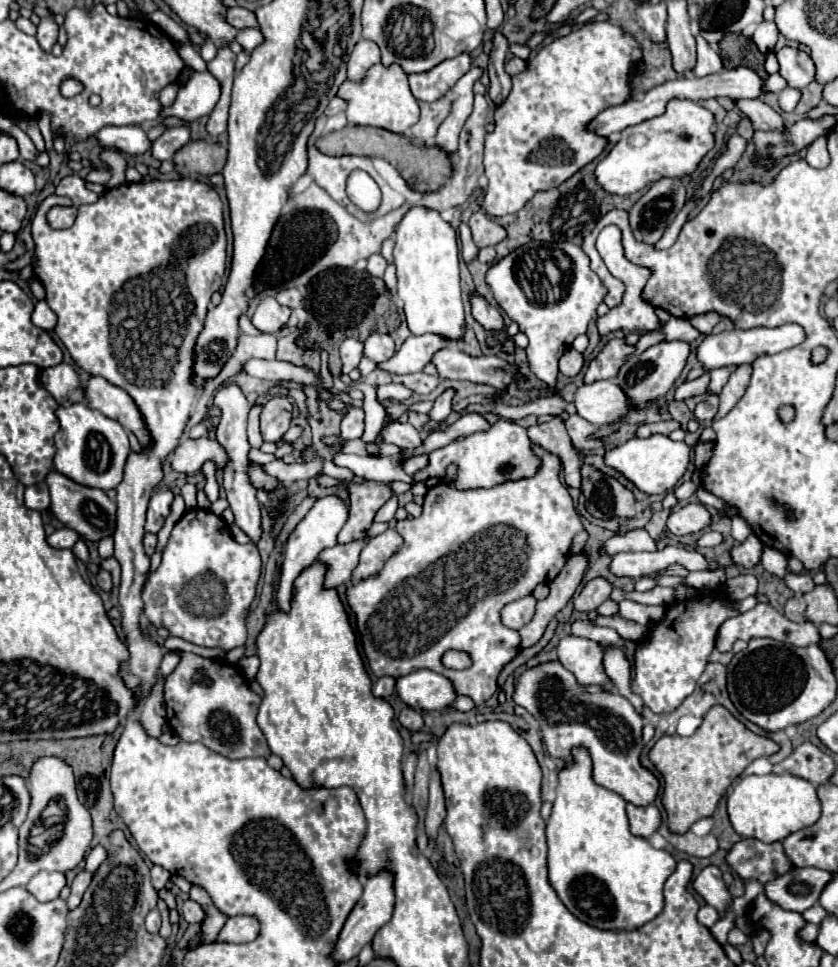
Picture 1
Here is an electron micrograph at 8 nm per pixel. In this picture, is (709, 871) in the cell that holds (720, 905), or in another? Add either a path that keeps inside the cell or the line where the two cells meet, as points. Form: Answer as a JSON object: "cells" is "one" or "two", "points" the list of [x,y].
{"cells":"one","points":[[710,880]]}

